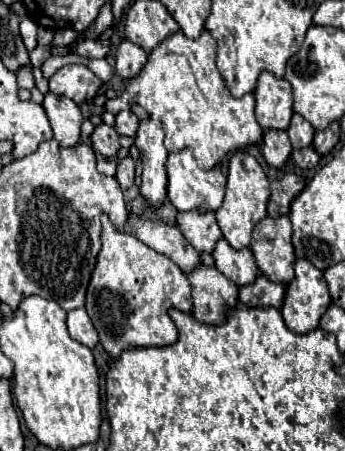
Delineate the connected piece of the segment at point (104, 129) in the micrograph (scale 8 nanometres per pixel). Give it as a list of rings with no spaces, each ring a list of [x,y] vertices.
[[[105,123],[99,125],[99,127],[95,127],[95,131],[91,135],[91,143],[93,143],[93,149],[97,153],[101,153],[103,157],[107,157],[107,159],[115,159],[117,153],[119,153],[119,149],[121,149],[117,131],[113,127],[105,125]]]

